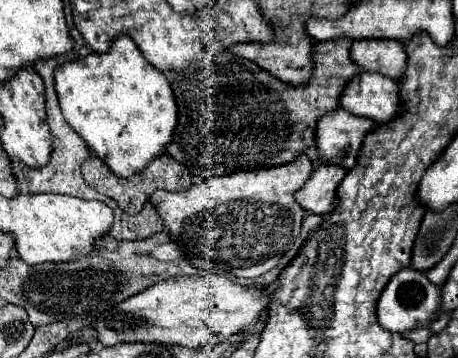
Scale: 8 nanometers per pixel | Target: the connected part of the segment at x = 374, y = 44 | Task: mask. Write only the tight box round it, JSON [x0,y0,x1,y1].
[352,40,408,78]

